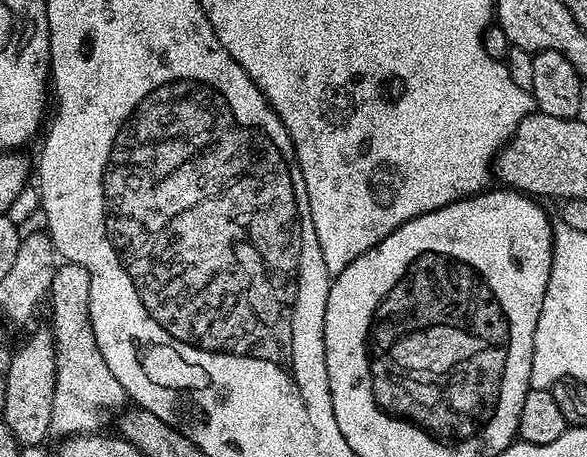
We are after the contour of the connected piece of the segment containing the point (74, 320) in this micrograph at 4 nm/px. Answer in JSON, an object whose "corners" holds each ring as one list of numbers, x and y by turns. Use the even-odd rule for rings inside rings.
{"corners":[[61,262,53,269,51,286,47,297,47,308,53,315,51,331,53,334,53,345,55,346,55,366,57,377,55,378,55,398,51,406,50,437,64,438,67,436,79,436,82,434,93,434,105,424,109,412,116,413,124,409,127,397,123,386,119,386,119,378,111,374,107,362,103,362,103,354,99,350,99,342,95,342,95,330,91,326,91,274,83,270,83,266]]}

